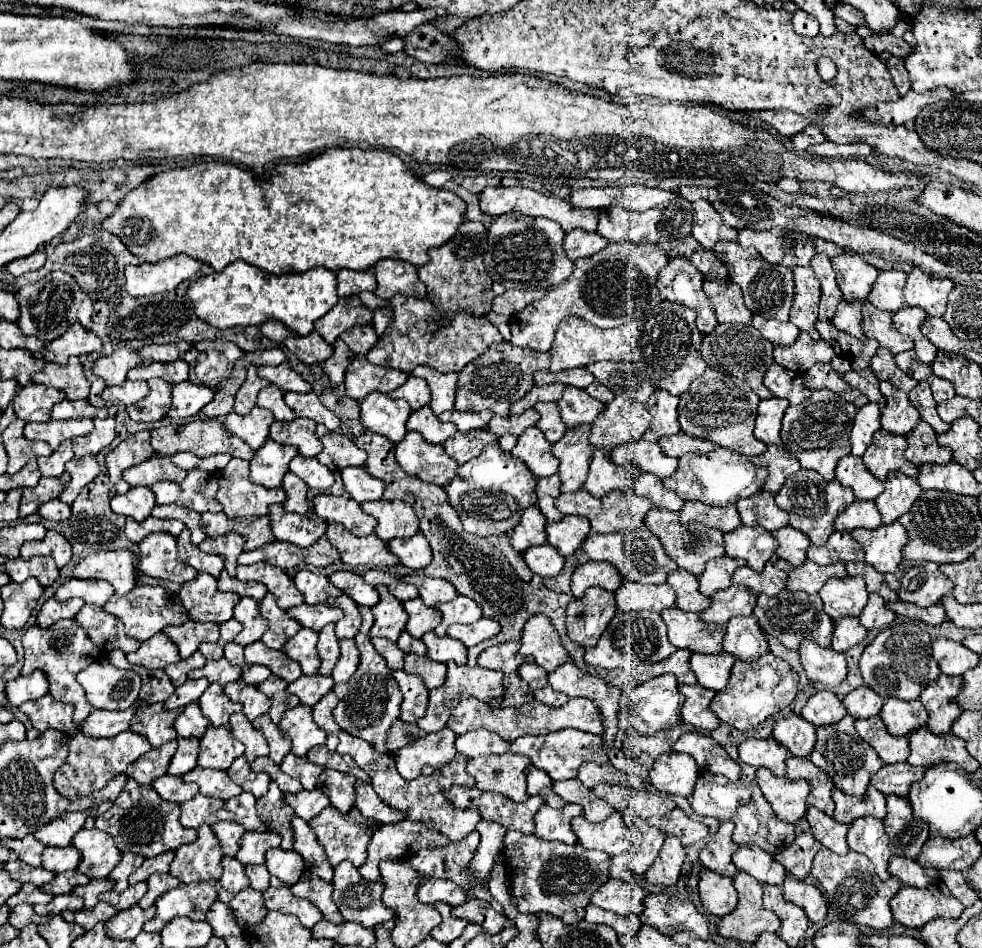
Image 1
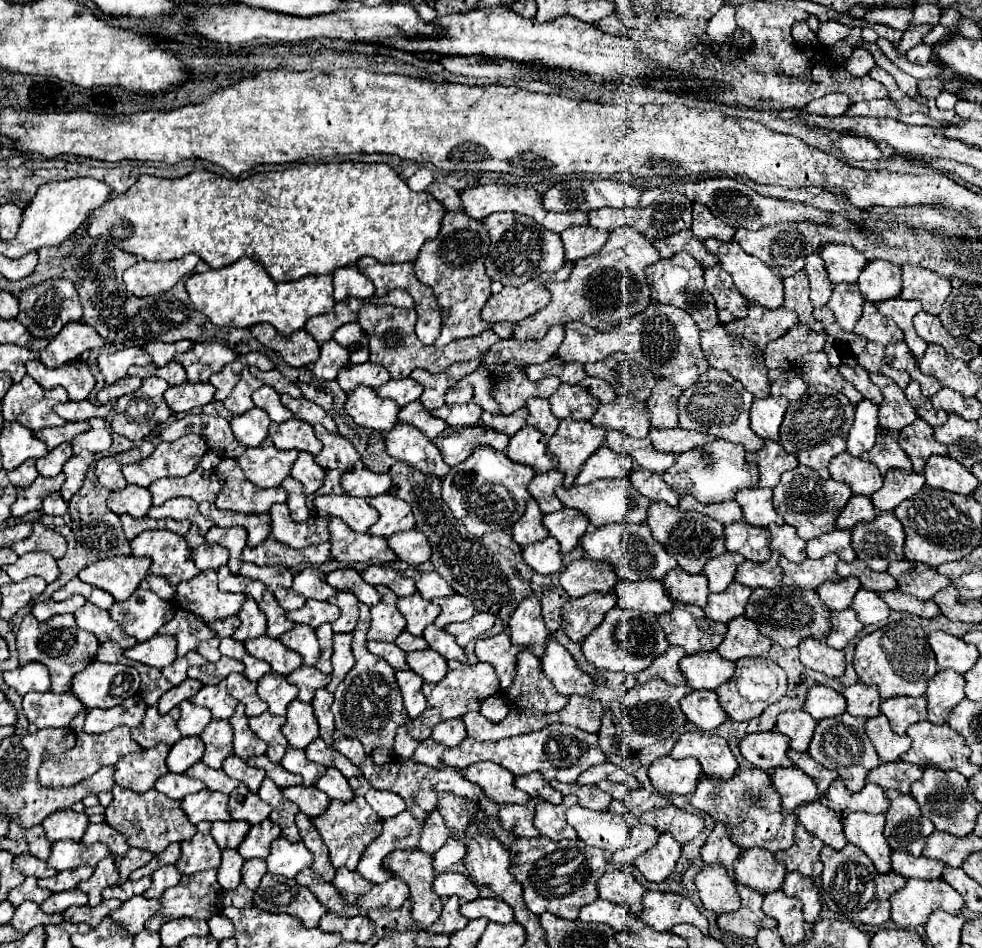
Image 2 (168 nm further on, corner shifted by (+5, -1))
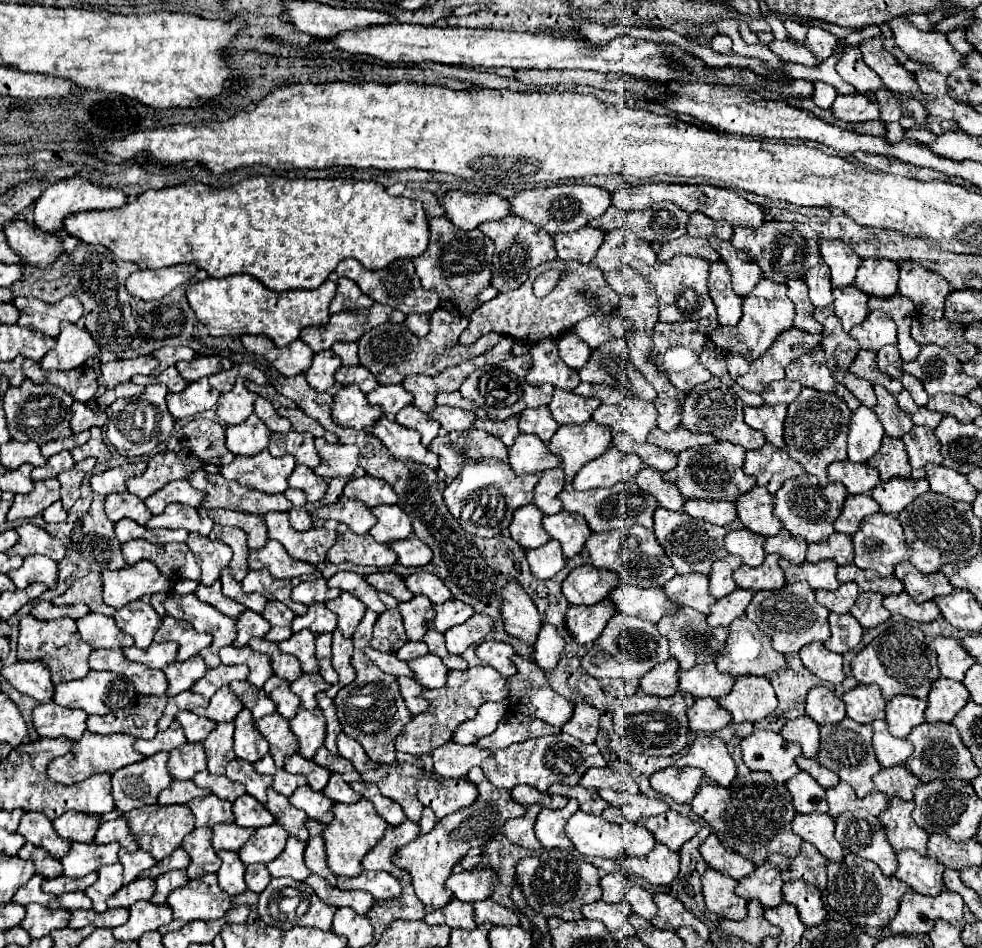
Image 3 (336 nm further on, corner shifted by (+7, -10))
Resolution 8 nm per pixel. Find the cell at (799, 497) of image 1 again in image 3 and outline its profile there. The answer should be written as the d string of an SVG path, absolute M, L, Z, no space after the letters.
M802 474L802 476L786 480L786 484L774 494L774 498L776 498L774 514L782 520L782 524L788 532L802 536L808 544L826 540L826 536L830 536L834 532L834 522L842 512L846 494L848 494L846 486L840 482L830 482L828 486L820 486L816 476Z

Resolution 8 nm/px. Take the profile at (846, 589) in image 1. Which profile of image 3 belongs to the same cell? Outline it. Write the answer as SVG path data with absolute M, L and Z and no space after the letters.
M846 582L834 592L830 592L830 590L816 592L816 600L820 604L824 604L830 612L836 612L836 614L846 614L856 598L858 598L858 584L854 584L854 582Z

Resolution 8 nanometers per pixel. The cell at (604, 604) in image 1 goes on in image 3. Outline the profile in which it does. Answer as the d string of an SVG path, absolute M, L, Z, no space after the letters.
M604 598L594 606L570 606L566 614L566 628L578 644L590 644L600 636L614 612L616 608L610 598Z

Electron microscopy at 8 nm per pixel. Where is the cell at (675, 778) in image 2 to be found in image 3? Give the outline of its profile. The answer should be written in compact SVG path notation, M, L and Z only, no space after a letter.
M664 768L652 774L650 784L656 792L668 794L674 802L692 802L704 772L700 768Z

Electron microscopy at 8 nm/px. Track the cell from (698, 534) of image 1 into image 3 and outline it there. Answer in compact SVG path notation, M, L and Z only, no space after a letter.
M658 506L654 512L654 532L656 532L662 548L666 550L666 556L670 556L674 568L680 574L690 574L690 572L708 574L712 564L728 554L724 548L724 536L728 534L728 530L724 526L714 526L706 520L692 518L680 510L672 512L672 510Z

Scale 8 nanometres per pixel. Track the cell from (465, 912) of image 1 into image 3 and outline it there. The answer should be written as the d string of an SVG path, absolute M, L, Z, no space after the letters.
M486 898L482 902L476 902L474 904L474 920L476 924L482 924L482 922L490 922L490 924L496 924L496 926L518 926L520 920L518 920L518 914L498 902L494 902L492 898Z

